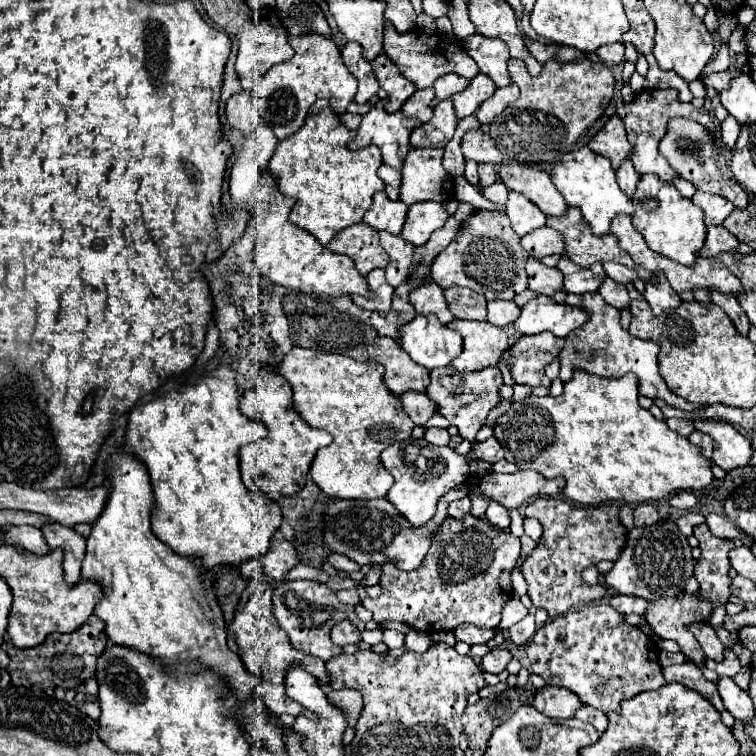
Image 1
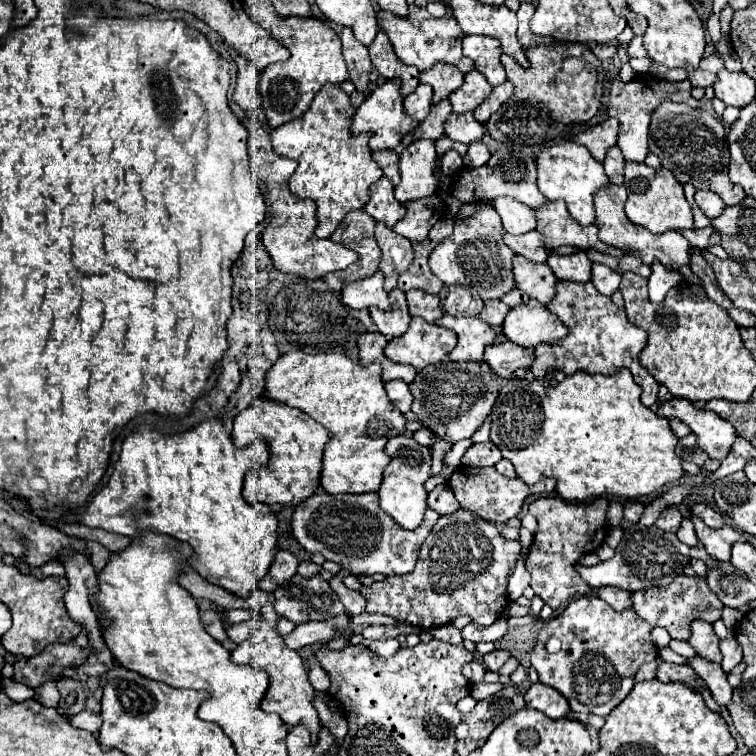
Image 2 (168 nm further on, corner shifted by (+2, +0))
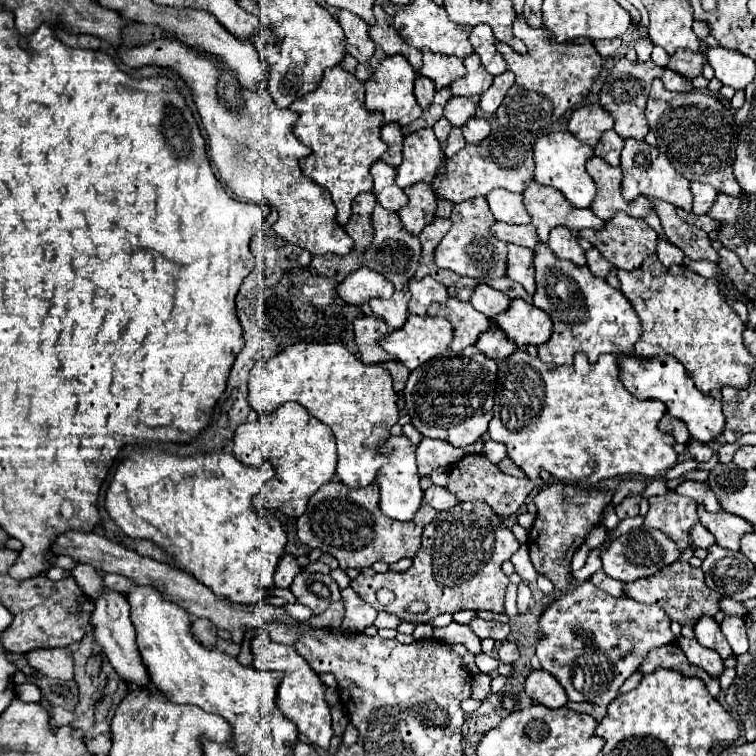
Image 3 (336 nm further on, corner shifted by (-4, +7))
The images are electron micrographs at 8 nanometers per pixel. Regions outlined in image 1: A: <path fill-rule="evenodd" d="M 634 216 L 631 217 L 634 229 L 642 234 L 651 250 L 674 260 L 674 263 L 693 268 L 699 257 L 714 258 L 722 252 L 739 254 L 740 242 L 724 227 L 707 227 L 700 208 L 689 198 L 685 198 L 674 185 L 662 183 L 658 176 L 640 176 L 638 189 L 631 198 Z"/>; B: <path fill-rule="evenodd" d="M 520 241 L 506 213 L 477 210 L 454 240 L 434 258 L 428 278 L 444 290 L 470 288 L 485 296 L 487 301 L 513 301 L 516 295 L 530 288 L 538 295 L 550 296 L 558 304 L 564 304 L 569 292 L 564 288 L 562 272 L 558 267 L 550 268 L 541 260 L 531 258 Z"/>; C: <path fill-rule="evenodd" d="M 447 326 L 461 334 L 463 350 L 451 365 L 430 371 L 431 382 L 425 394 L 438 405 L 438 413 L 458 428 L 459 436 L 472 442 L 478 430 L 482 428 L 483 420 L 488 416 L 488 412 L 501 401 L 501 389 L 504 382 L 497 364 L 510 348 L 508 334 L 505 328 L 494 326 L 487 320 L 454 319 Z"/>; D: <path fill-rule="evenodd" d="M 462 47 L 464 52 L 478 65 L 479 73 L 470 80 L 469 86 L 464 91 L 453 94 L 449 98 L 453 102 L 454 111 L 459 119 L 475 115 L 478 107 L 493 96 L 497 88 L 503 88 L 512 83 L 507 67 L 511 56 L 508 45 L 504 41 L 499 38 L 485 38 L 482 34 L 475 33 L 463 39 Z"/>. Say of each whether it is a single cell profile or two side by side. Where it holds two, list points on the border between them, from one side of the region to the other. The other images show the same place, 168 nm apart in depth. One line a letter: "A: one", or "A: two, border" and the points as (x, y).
A: two, border (707, 227), (703, 245), (698, 253), (699, 256)
B: two, border (530, 258), (524, 265), (528, 287)
C: two, border (451, 364), (458, 371), (478, 371), (484, 367), (496, 365)
D: two, border (479, 73), (485, 73), (497, 87)

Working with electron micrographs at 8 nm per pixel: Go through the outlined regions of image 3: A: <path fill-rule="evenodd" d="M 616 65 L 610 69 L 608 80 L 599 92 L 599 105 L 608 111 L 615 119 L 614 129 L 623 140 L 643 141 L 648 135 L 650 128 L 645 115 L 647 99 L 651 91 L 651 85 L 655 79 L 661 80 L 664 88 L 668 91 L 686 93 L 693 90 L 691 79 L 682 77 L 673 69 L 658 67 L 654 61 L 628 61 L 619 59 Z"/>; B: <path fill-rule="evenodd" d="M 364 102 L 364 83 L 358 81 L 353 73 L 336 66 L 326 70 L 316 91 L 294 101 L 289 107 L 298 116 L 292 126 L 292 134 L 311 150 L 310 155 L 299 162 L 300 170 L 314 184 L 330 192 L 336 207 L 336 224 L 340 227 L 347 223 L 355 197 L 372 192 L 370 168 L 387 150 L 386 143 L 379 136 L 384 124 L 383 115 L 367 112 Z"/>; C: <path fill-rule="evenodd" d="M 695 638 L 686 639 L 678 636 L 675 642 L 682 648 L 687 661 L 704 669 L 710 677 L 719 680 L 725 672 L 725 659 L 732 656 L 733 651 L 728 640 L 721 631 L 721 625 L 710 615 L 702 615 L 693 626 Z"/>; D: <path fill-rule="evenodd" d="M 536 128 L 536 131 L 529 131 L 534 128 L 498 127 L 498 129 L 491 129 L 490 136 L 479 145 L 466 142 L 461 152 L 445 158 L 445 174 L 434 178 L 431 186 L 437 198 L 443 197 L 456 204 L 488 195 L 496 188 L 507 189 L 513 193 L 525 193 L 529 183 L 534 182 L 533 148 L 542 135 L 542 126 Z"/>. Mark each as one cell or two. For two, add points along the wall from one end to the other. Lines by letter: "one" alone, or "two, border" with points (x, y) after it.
A: one
B: one
C: two, border (694, 640), (697, 640), (704, 646), (713, 648), (724, 659)
D: one

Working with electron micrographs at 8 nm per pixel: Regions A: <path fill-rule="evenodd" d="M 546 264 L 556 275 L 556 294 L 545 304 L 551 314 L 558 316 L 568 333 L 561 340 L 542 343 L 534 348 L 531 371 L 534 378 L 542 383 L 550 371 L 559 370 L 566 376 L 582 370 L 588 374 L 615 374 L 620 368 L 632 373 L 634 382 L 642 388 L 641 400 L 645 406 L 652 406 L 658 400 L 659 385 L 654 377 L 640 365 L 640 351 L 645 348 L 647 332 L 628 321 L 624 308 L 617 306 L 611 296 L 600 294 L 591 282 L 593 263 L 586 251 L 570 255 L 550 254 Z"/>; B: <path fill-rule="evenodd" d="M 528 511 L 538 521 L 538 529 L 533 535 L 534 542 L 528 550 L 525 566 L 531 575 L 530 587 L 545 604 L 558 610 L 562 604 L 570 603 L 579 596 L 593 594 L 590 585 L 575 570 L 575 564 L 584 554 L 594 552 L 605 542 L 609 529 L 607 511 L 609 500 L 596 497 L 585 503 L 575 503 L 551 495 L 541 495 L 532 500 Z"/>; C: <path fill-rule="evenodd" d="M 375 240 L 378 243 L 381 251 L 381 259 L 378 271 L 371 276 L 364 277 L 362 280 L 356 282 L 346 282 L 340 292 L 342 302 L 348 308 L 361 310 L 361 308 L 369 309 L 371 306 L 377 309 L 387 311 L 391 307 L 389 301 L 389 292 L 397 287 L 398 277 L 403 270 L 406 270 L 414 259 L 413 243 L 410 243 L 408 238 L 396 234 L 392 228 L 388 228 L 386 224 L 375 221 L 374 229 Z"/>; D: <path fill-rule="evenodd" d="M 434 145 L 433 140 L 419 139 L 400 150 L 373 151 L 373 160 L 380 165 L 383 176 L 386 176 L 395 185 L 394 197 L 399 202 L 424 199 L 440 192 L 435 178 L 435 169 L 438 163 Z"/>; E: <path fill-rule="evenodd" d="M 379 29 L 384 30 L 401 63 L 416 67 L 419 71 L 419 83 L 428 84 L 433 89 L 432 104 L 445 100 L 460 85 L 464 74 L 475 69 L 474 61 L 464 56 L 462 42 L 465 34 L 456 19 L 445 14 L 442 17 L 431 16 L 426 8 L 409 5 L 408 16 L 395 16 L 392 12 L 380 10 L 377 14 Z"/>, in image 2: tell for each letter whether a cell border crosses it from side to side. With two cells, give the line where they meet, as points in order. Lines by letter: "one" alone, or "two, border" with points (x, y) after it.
A: two, border (557, 280), (574, 282), (590, 281)
B: one
C: two, border (379, 268), (384, 279), (383, 288), (388, 293)
D: two, border (399, 150), (398, 183), (395, 185)
E: two, border (419, 72), (426, 70), (436, 63), (445, 62), (455, 65), (464, 73)

